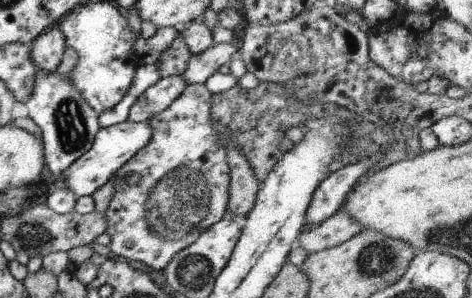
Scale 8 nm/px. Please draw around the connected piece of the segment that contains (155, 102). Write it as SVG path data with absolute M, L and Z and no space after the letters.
M171 75L159 79L139 95L128 111L127 121L145 123L154 114L165 110L187 86L181 75Z

